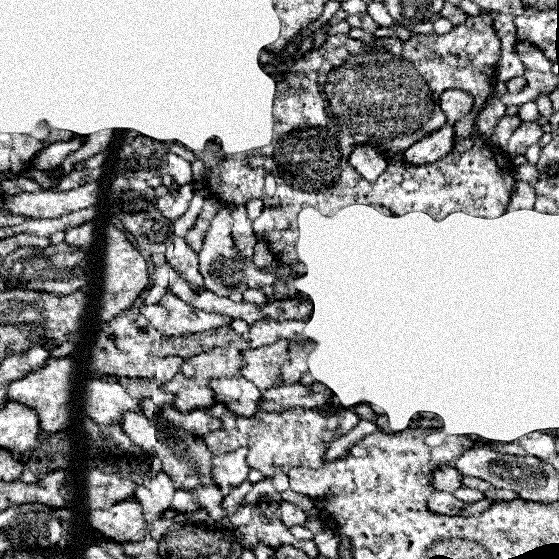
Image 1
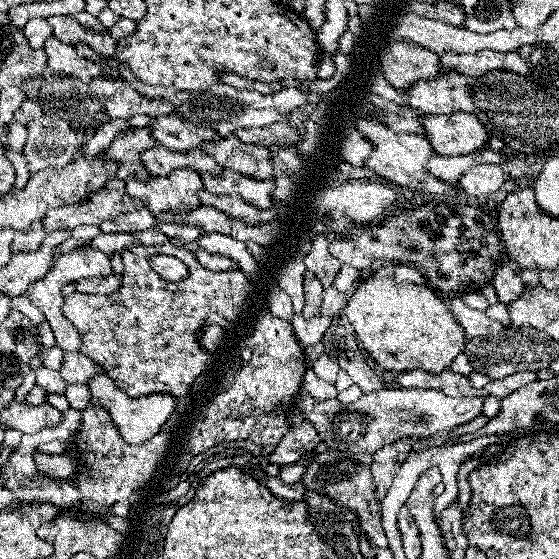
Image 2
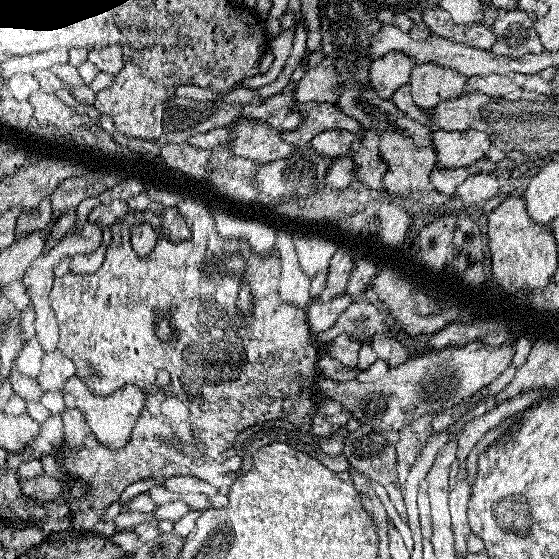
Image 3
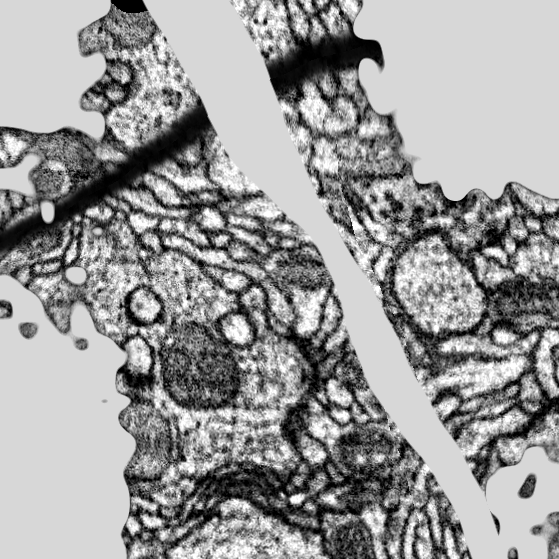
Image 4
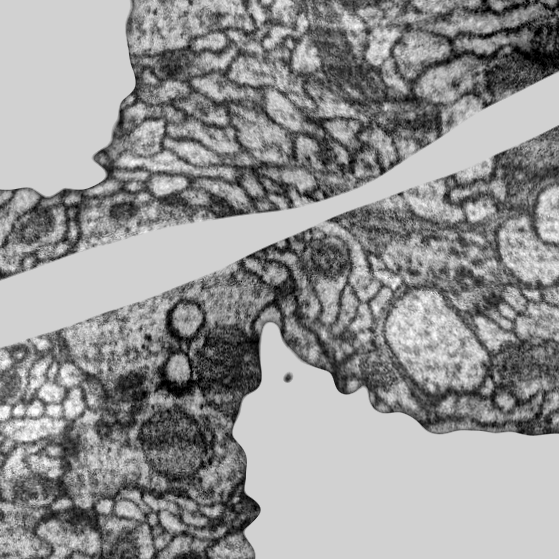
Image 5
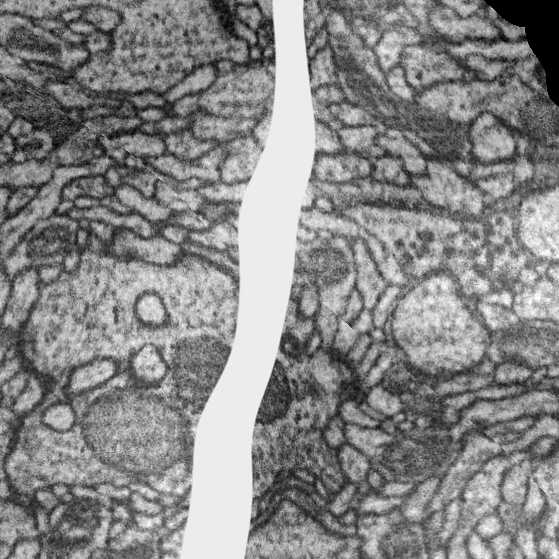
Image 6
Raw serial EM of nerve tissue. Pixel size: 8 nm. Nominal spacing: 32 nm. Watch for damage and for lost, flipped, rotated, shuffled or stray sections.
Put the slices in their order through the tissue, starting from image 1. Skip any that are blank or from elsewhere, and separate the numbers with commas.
1, 6, 4, 5, 2, 3

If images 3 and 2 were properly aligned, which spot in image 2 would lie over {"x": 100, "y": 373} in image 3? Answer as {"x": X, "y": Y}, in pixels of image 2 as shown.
{"x": 133, "y": 376}

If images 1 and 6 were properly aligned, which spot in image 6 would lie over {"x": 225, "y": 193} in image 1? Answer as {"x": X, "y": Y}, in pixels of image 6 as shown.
{"x": 337, "y": 369}

